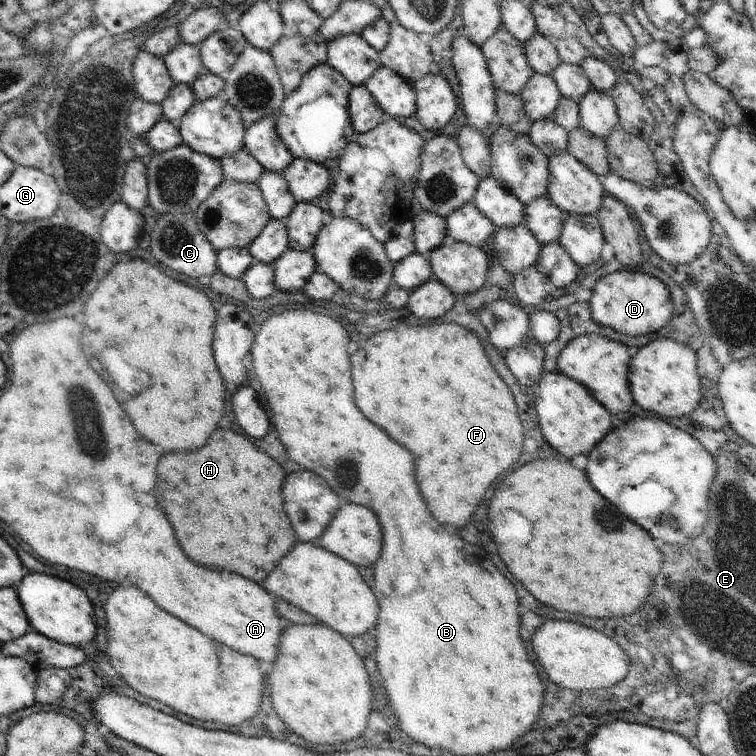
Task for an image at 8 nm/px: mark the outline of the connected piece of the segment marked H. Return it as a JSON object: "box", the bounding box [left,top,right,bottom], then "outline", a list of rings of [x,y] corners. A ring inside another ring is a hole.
{"box":[156,430,298,583],"outline":[[[216,430],[214,438],[198,452],[162,456],[156,476],[158,504],[174,526],[180,548],[192,562],[230,570],[262,583],[298,542],[282,502],[284,468],[234,430]]]}

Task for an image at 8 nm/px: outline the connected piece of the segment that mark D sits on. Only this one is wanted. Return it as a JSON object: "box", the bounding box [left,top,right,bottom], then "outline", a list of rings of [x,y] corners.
{"box":[589,269,673,336],"outline":[[[641,269],[635,272],[616,271],[602,276],[594,285],[589,300],[591,318],[600,326],[606,326],[628,336],[642,336],[660,330],[669,324],[673,313],[673,300],[668,286],[654,274]]]}

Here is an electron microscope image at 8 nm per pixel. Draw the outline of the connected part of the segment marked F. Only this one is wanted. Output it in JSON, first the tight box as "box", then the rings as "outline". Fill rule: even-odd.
{"box":[350,324,523,528],"outline":[[[401,324],[372,336],[350,358],[356,406],[368,420],[414,454],[416,482],[430,514],[434,514],[438,522],[456,528],[466,526],[486,488],[520,458],[523,448],[523,424],[514,404],[515,398],[504,380],[494,372],[484,352],[480,338],[460,324]]]}

